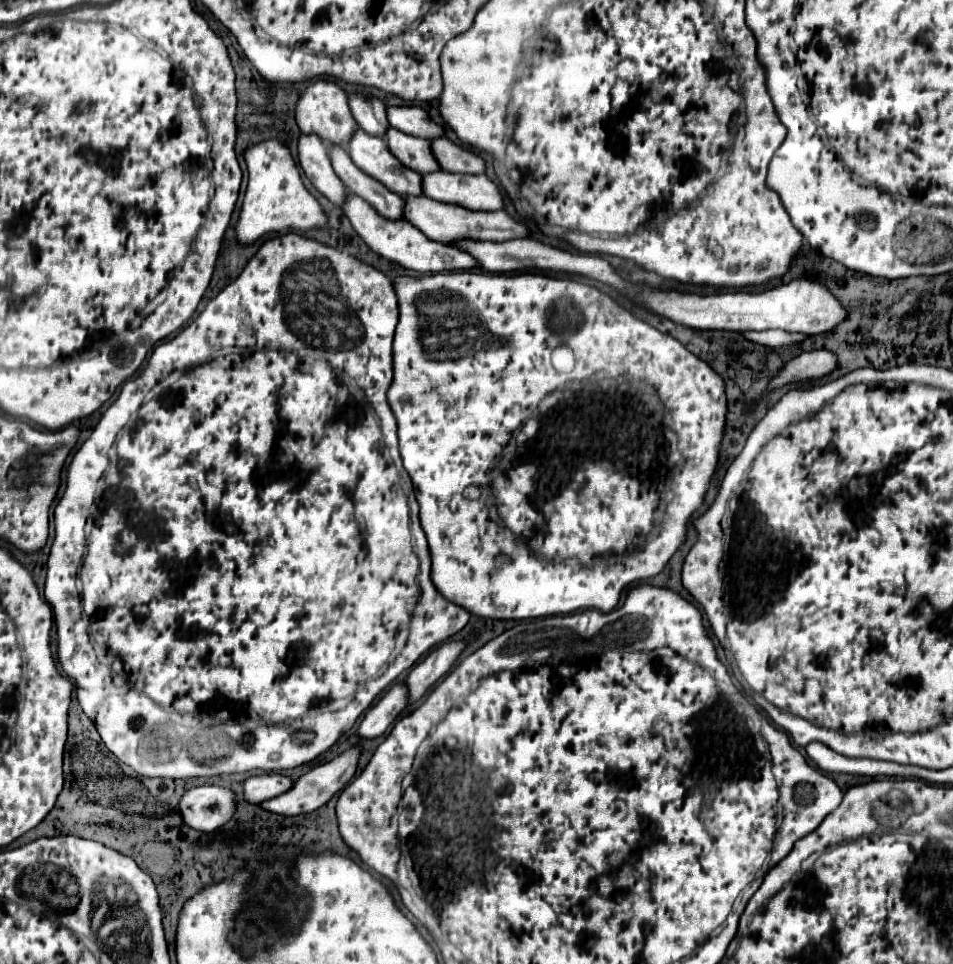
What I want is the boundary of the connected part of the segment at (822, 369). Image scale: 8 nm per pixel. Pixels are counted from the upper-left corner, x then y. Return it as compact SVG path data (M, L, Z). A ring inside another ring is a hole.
M806 351L800 357L792 359L770 383L768 389L776 389L786 383L806 381L806 379L818 379L822 375L828 375L836 367L836 357L830 351Z

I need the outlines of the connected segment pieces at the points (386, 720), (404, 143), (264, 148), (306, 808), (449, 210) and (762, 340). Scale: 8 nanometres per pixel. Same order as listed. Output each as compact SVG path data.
M396 683L362 719L358 727L360 739L376 739L384 735L388 725L400 715L400 711L406 707L406 691L404 683Z
M388 127L388 135L384 135L384 141L388 143L392 155L412 171L430 173L440 169L430 151L428 139L412 139L412 135L402 135L394 127Z
M268 139L250 145L246 149L246 165L250 179L240 211L240 221L236 225L240 243L254 243L258 237L270 231L272 233L284 229L308 231L312 227L326 225L326 215L320 203L306 191L300 170L296 169L290 151L278 139Z
M348 749L340 757L336 757L336 759L328 761L328 763L324 763L324 765L318 765L318 767L310 769L308 773L304 773L292 785L292 789L288 789L284 795L278 795L278 797L272 797L272 799L264 801L260 807L264 807L270 813L278 813L278 815L300 815L300 813L312 813L312 811L316 811L318 807L322 807L324 803L328 803L338 791L342 791L348 785L348 781L352 779L352 775L356 771L358 755L360 755L358 749Z
M400 195L404 203L408 203L408 215L404 219L412 223L416 229L420 229L428 239L438 241L438 243L450 243L456 239L482 239L482 241L508 241L516 237L526 237L528 227L524 223L514 221L506 211L470 211L460 205L448 205L440 201L432 201L424 195Z
M772 329L772 331L746 331L744 333L746 339L754 341L754 343L760 343L760 345L766 345L766 347L782 347L782 345L790 345L790 343L798 343L802 341L806 335L792 335L792 333L786 333L786 331L778 331L778 329Z

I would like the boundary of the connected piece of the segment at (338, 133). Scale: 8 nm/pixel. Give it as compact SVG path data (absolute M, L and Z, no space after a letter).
M316 79L300 93L300 99L296 103L296 123L302 133L316 133L320 139L326 139L330 143L340 143L340 145L348 143L350 135L358 127L350 113L344 89L328 79Z

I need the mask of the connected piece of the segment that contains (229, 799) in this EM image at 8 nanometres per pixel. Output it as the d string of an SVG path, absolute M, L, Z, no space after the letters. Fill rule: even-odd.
M194 787L180 797L178 813L188 827L214 831L230 821L234 813L234 793L224 787Z

